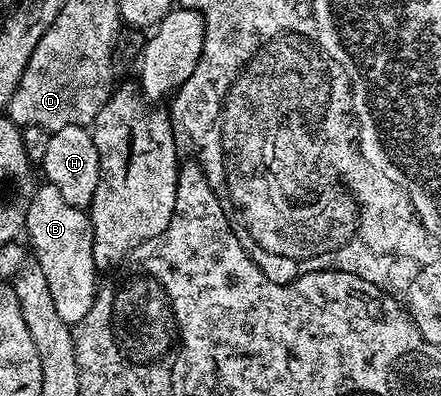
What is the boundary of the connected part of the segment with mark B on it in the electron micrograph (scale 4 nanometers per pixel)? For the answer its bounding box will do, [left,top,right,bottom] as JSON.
[25,183,97,325]

